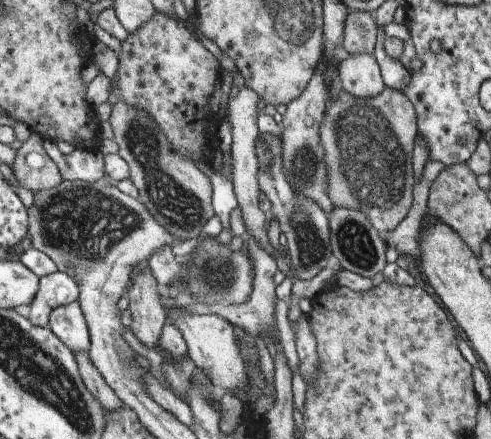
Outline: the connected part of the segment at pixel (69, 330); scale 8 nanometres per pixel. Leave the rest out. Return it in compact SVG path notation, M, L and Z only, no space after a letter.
M79 302L57 306L49 316L48 327L71 352L89 354L90 336Z

